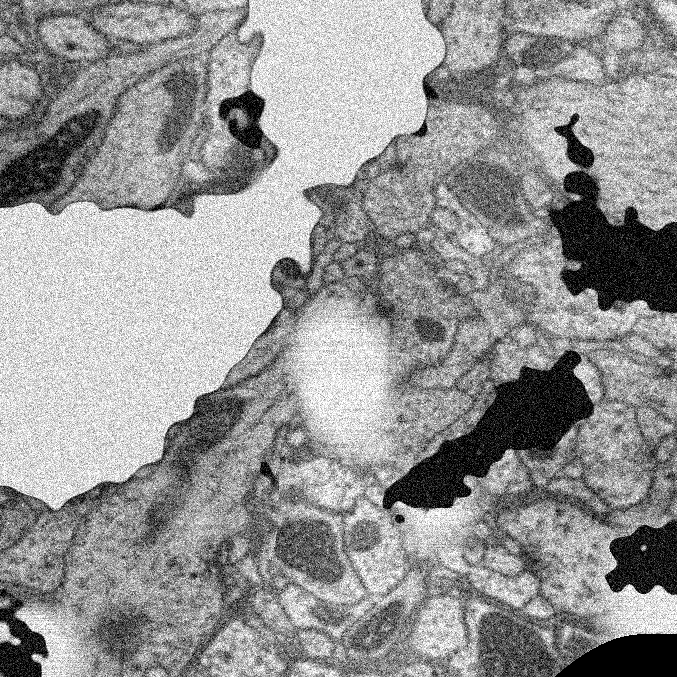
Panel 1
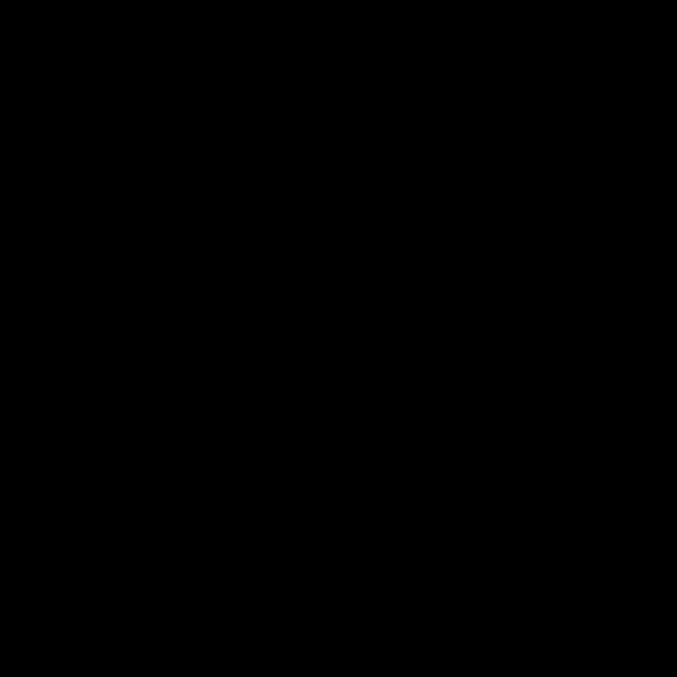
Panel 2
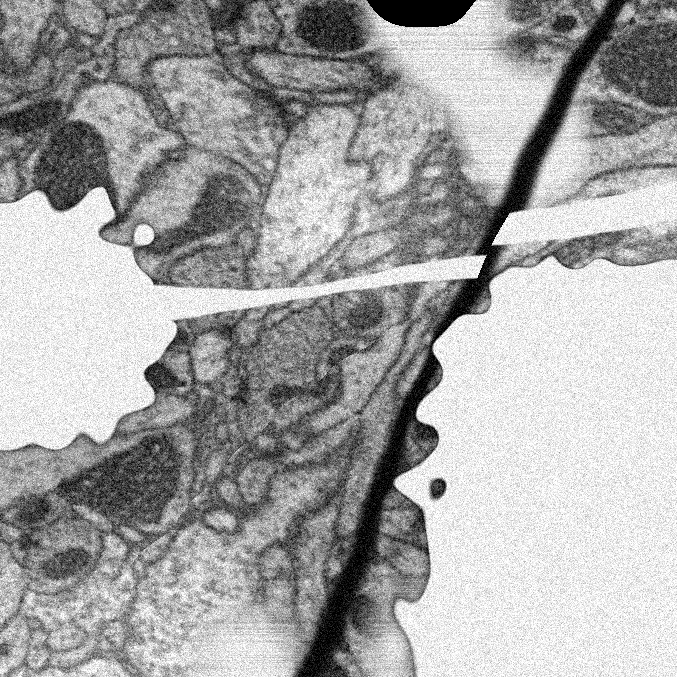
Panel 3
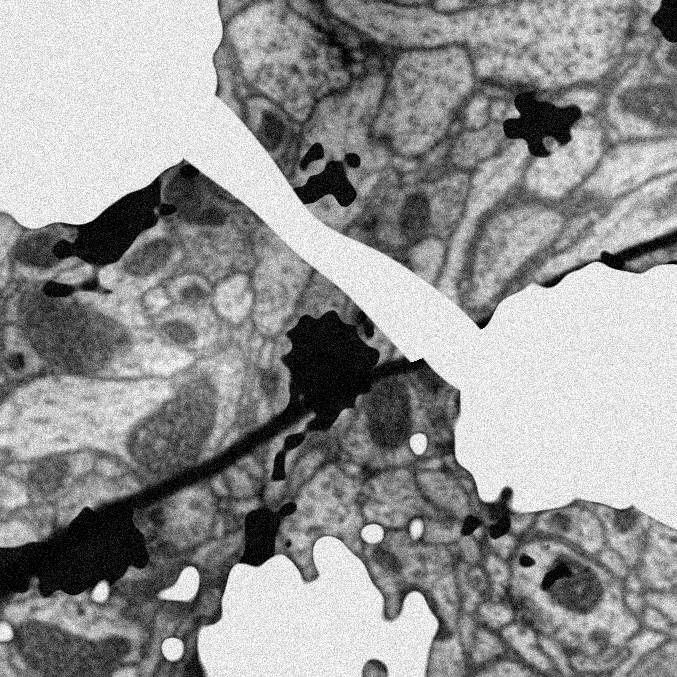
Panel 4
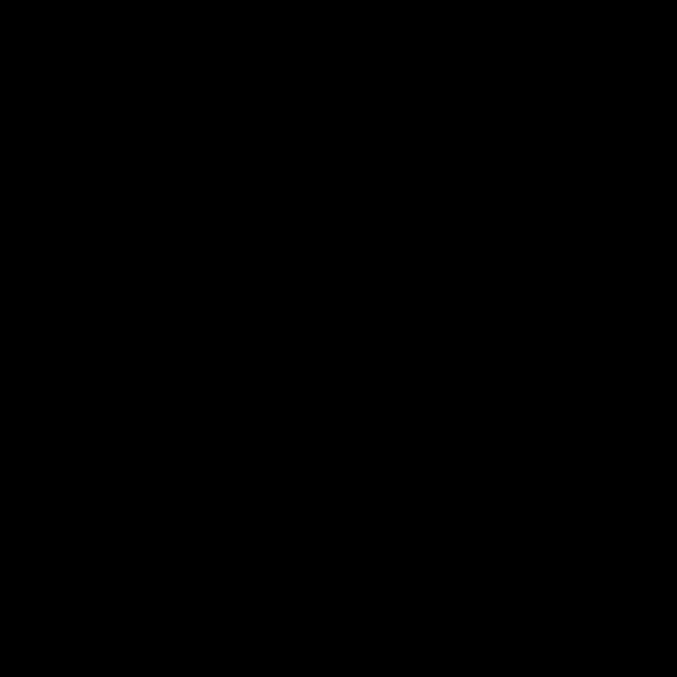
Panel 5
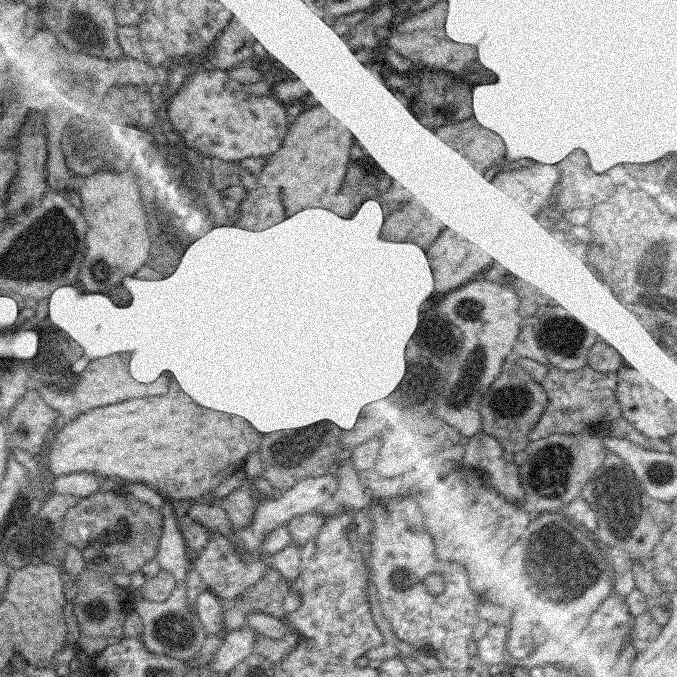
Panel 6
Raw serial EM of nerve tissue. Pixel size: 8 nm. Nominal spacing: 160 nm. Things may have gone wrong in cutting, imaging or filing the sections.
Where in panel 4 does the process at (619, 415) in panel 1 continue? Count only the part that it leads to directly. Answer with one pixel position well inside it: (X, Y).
(662, 568)

